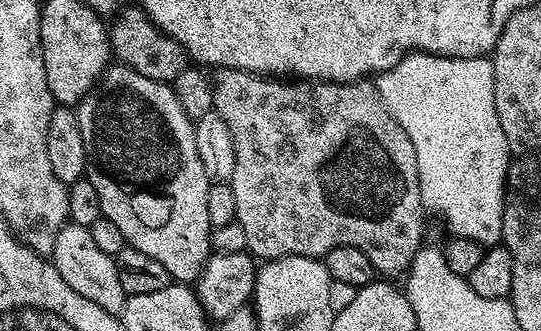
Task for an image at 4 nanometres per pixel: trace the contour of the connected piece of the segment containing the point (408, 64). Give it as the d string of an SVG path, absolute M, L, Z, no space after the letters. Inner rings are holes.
M415 52L406 54L395 66L377 75L376 85L388 112L396 116L400 128L408 132L412 148L416 148L416 168L420 180L422 205L439 214L455 238L476 240L483 248L499 245L504 228L504 196L506 170L510 153L496 116L494 99L494 64L489 57L445 58L439 54Z

